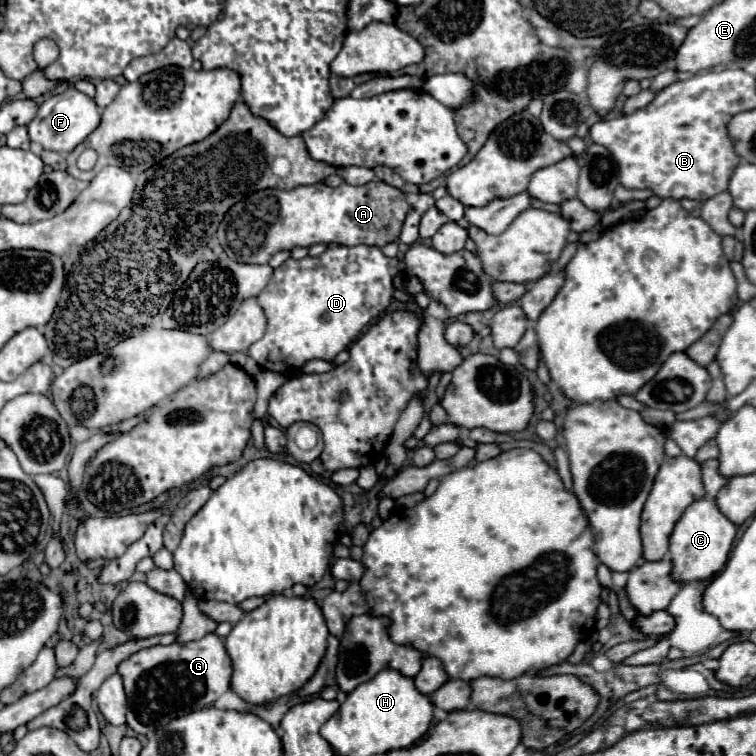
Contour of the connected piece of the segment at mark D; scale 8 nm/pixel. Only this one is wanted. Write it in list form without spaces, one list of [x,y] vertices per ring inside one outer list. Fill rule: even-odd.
[[[336,245],[336,247],[328,247],[320,257],[304,257],[300,261],[288,259],[278,269],[274,269],[270,283],[256,297],[256,301],[264,309],[268,325],[264,337],[248,349],[248,355],[262,369],[278,371],[278,373],[298,371],[304,363],[312,359],[332,361],[342,349],[346,349],[358,337],[358,333],[372,319],[376,319],[382,311],[388,309],[396,291],[394,277],[400,271],[404,271],[404,267],[398,259],[386,257],[378,247],[370,247],[370,245],[356,245],[356,247]]]

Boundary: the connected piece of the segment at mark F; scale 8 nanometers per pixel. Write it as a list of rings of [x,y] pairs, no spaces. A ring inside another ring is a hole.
[[[68,87],[64,93],[52,95],[40,105],[34,121],[28,125],[28,133],[30,141],[42,145],[48,151],[70,153],[98,127],[98,123],[100,123],[100,109],[96,107],[94,99],[90,99],[88,95],[80,93],[74,87]]]

